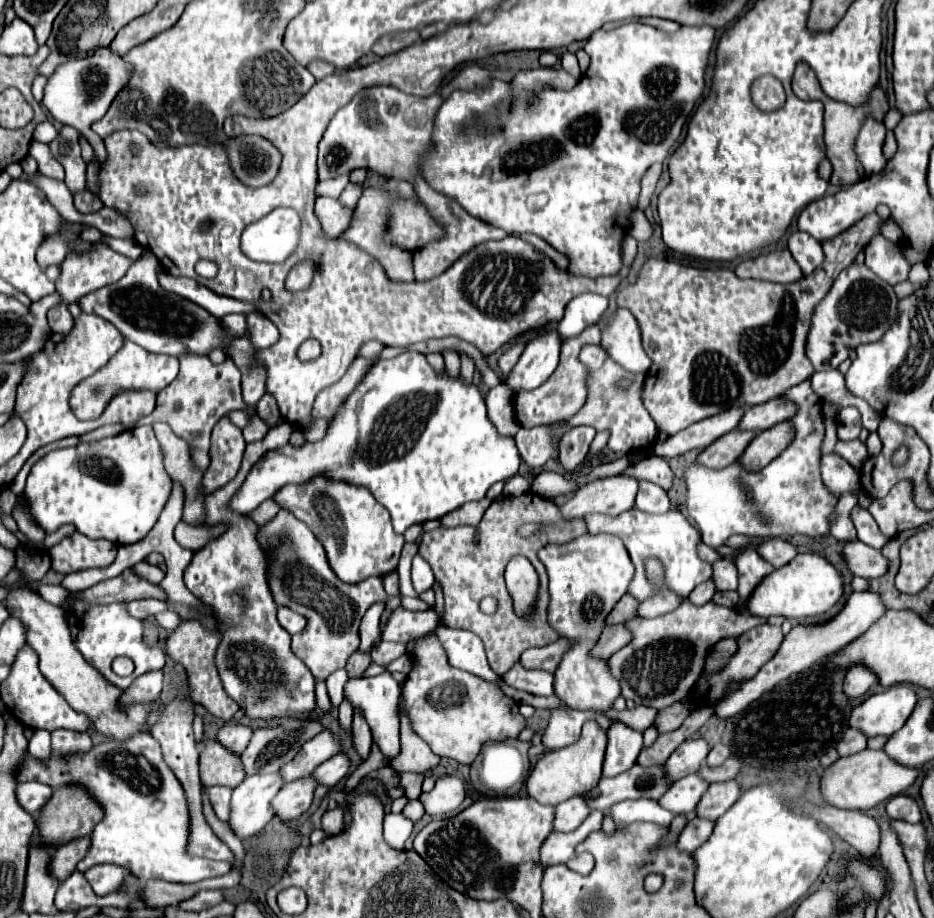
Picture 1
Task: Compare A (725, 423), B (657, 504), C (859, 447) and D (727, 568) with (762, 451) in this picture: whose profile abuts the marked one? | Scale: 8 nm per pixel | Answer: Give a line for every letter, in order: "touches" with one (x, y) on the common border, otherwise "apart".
A: apart
B: apart
C: apart
D: apart

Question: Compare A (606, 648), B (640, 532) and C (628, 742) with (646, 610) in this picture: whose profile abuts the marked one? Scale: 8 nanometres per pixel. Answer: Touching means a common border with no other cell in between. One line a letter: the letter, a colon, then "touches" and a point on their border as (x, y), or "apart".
A: apart
B: touches (672, 592)
C: apart

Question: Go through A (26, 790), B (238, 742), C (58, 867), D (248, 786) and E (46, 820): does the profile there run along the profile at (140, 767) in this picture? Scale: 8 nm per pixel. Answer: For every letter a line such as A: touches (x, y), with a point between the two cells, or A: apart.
A: touches (37, 781)
B: apart
C: touches (85, 854)
D: apart
E: touches (91, 795)

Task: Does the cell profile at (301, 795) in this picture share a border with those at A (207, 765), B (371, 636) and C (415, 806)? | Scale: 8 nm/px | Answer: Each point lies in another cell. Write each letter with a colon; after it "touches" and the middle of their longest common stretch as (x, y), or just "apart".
A: apart
B: apart
C: apart

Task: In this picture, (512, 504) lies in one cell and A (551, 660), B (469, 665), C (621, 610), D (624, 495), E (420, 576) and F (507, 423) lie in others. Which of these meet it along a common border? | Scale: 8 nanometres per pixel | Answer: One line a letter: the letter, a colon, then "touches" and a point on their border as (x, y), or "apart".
A: touches (536, 646)
B: touches (482, 644)
C: apart
D: touches (568, 519)
E: touches (428, 564)
F: apart

